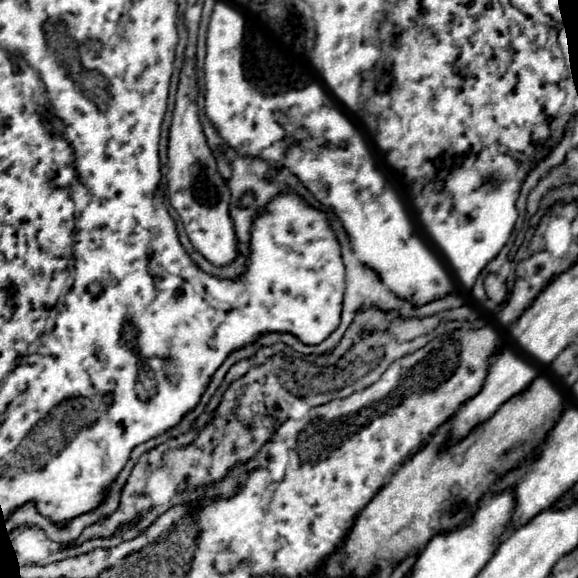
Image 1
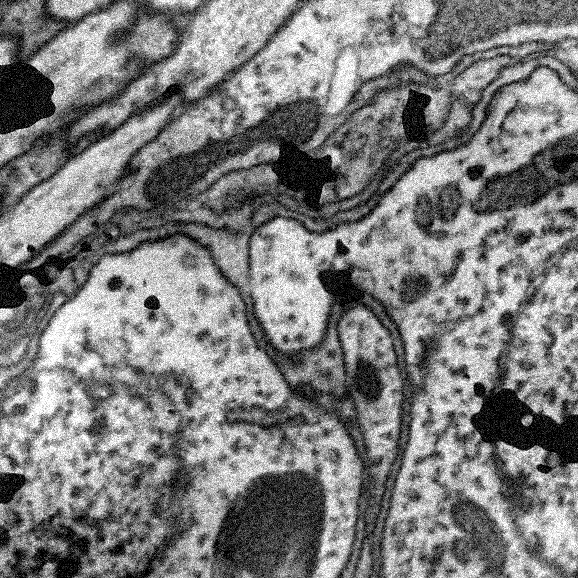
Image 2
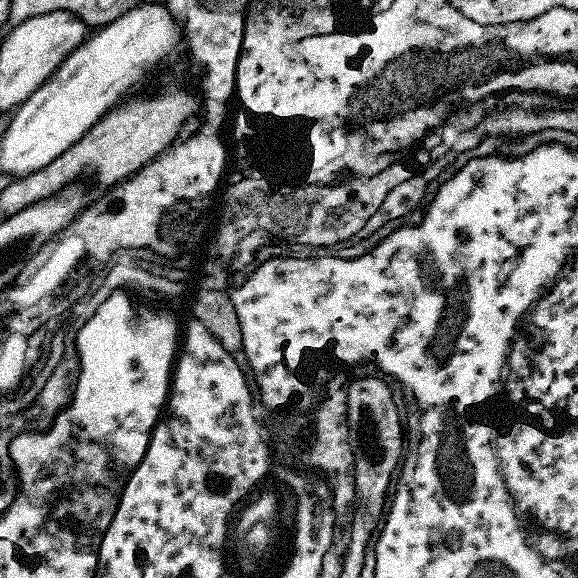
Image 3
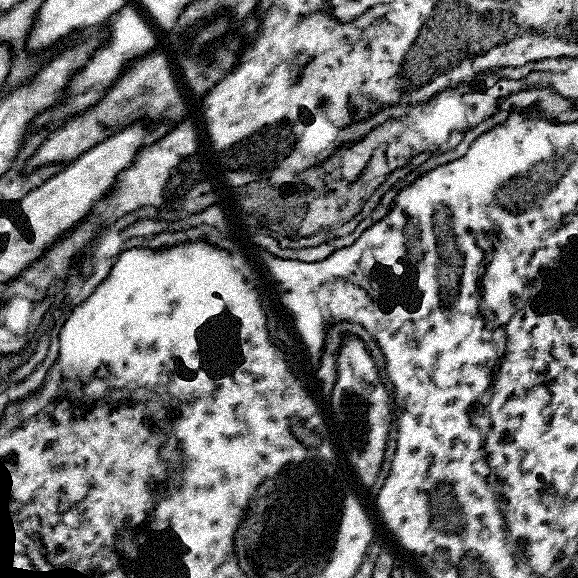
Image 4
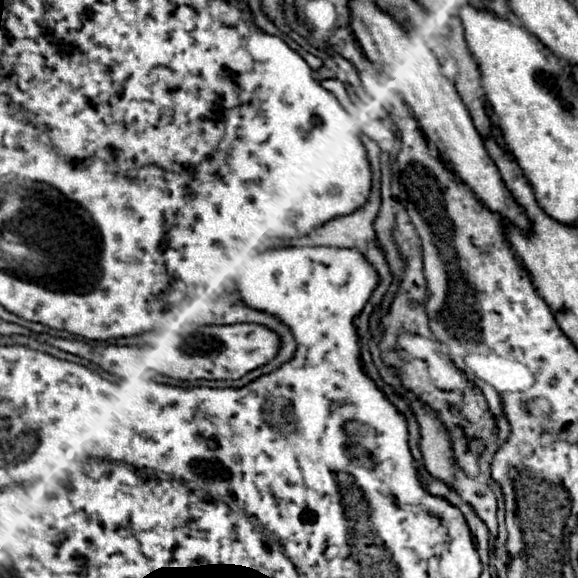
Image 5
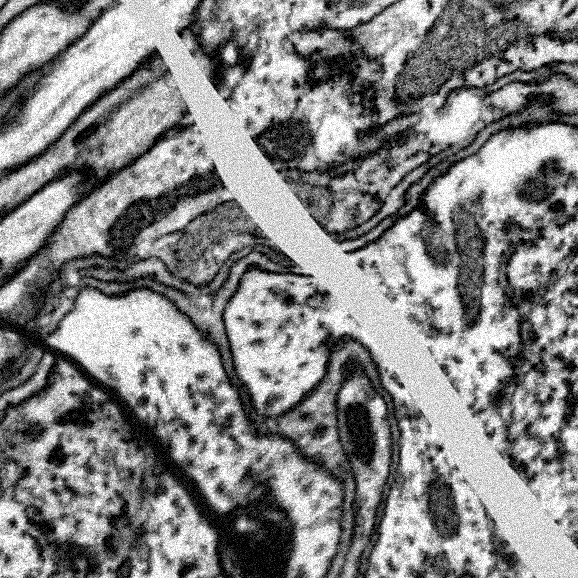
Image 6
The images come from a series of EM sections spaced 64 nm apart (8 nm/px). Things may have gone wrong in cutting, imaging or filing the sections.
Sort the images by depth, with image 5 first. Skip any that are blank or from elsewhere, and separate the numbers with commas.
5, 2, 1, 4, 6, 3

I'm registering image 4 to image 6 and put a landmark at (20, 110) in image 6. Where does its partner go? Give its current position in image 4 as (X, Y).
(53, 85)

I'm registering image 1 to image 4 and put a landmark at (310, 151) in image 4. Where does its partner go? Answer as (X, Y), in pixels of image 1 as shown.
(281, 431)

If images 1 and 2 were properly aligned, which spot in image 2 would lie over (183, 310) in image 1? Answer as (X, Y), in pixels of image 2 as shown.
(406, 275)

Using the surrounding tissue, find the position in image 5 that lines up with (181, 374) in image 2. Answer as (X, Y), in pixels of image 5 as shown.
(218, 174)

